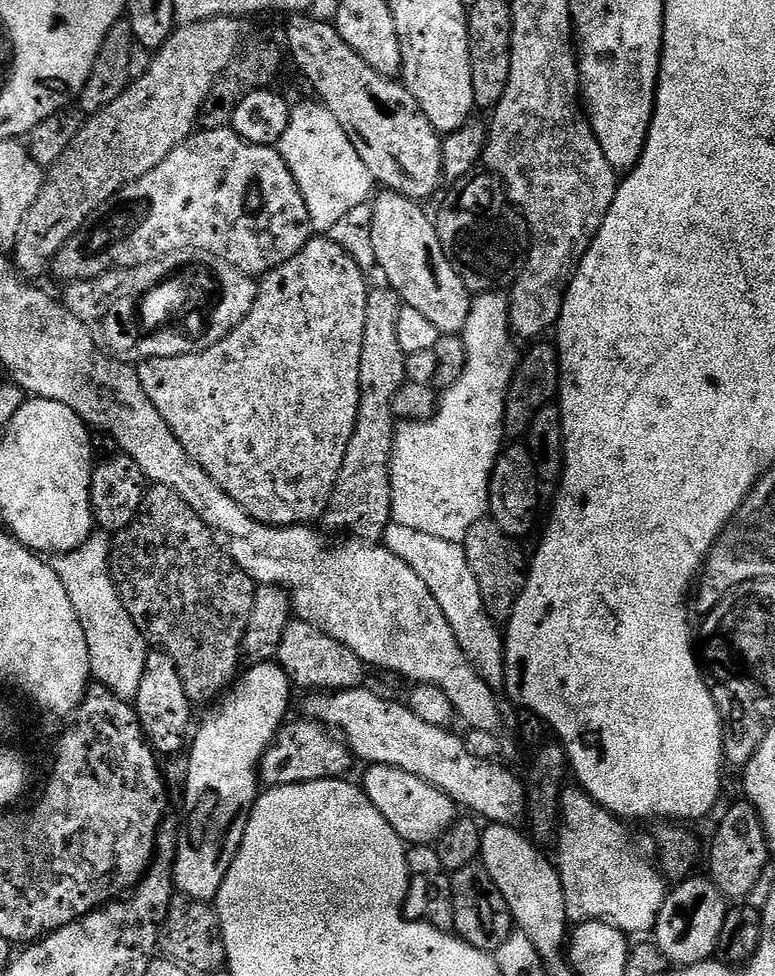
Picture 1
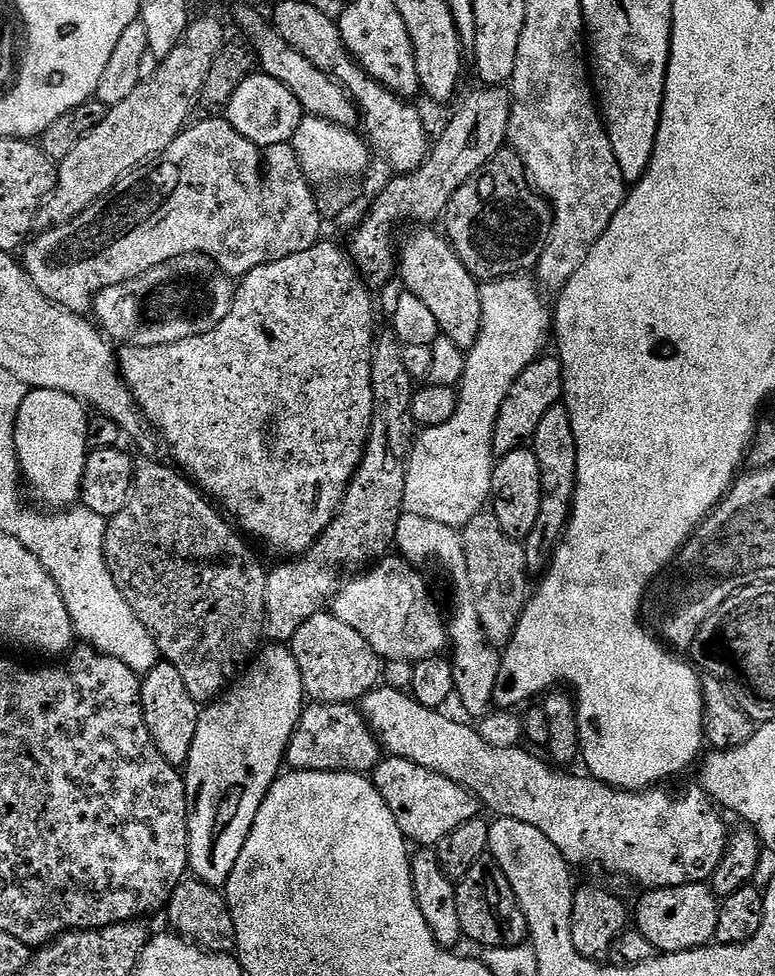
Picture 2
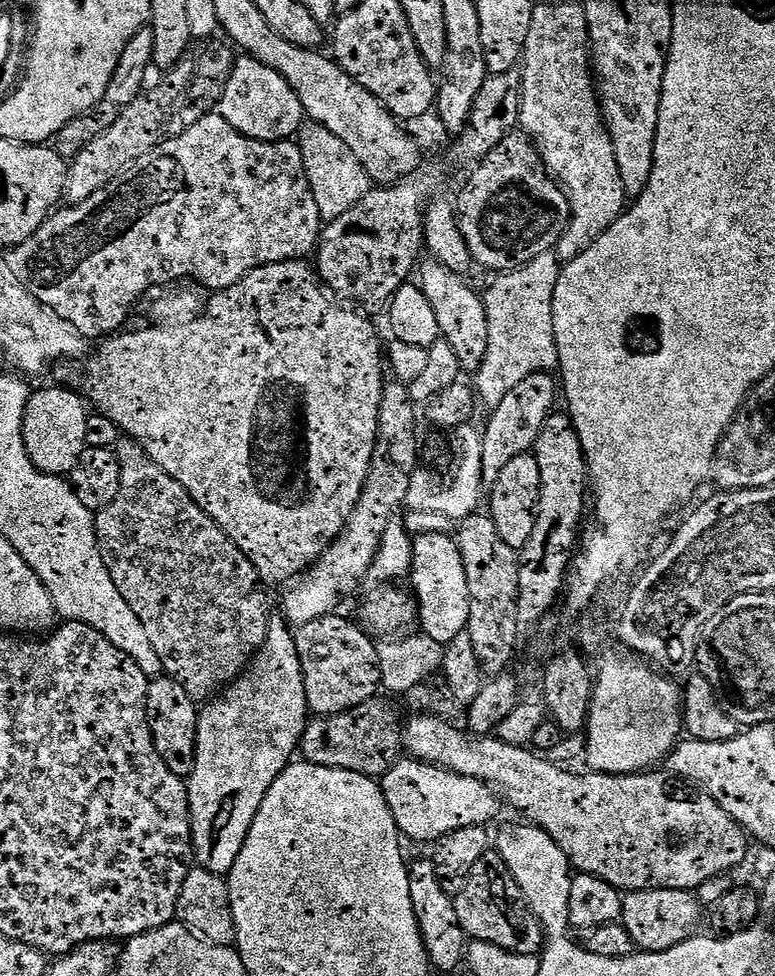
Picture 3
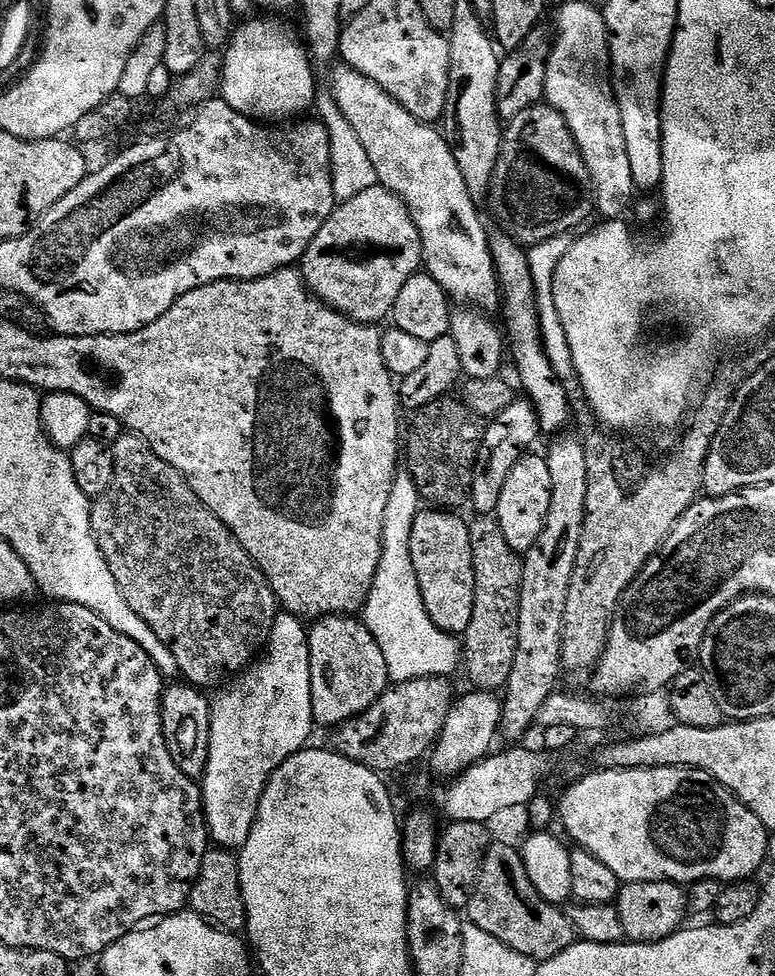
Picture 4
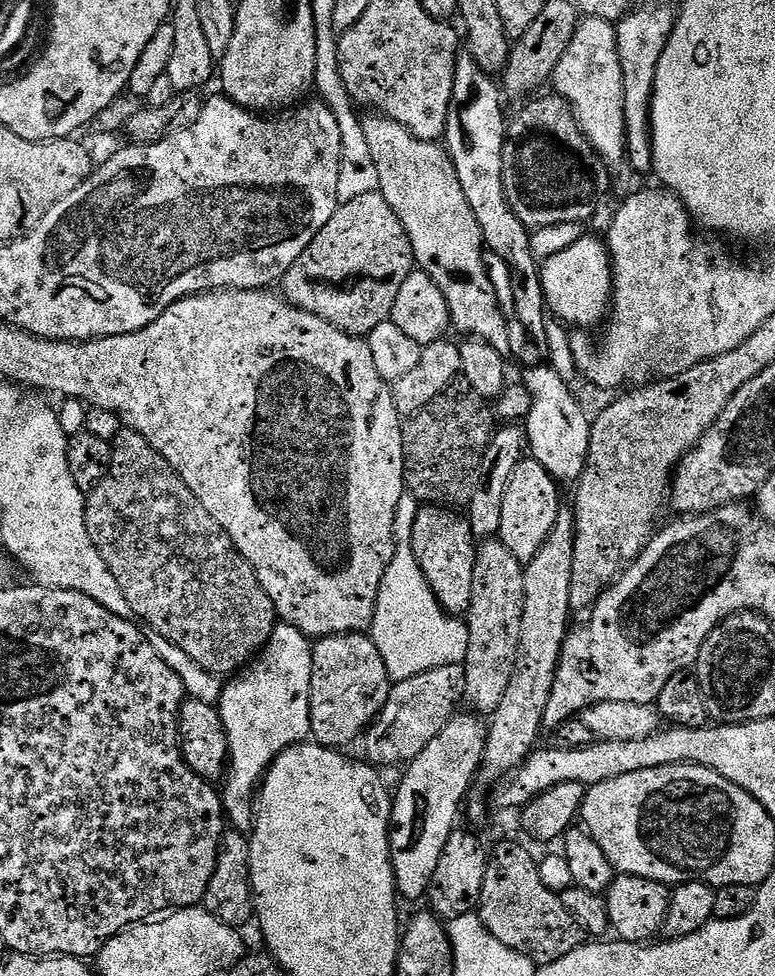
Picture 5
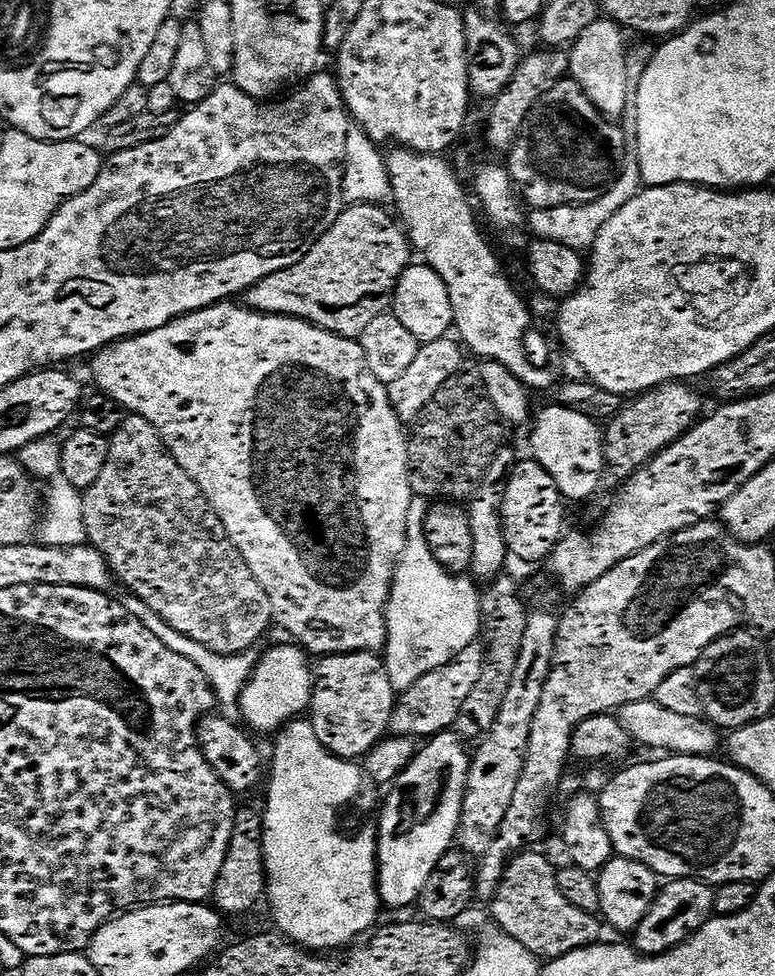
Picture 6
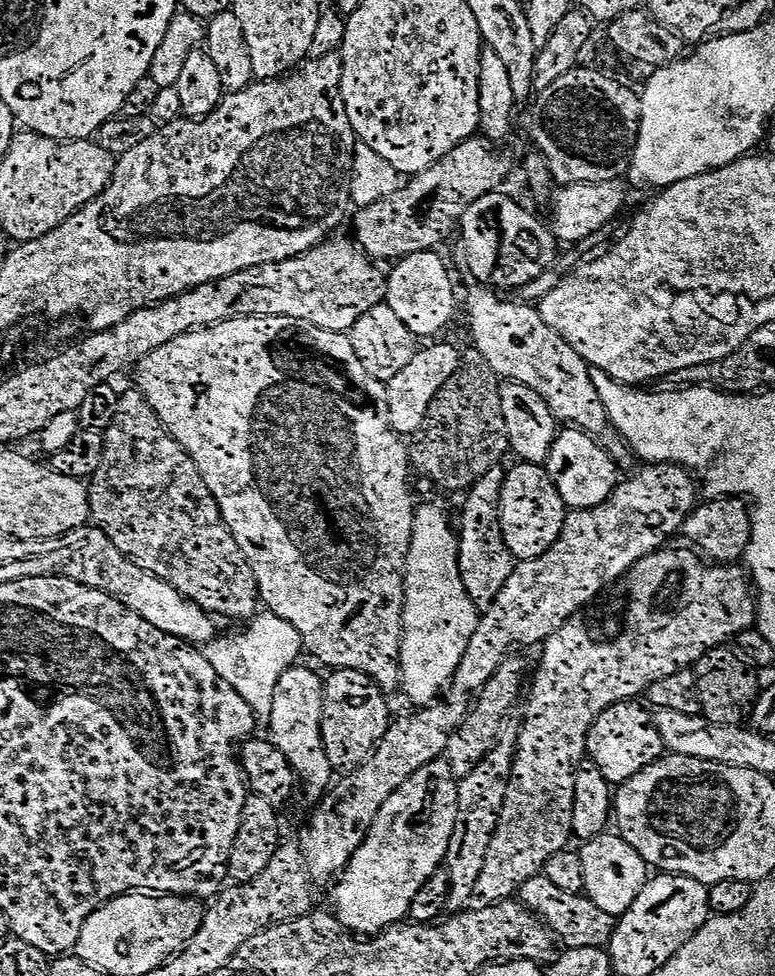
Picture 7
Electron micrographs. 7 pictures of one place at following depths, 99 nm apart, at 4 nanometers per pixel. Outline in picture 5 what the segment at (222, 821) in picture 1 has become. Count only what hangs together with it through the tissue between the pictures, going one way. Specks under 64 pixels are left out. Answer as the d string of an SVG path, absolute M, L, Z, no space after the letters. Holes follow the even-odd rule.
M277 623L255 659L223 685L218 711L228 739L228 770L222 799L224 815L233 829L253 827L254 801L268 769L285 750L305 743L312 735L312 645L313 641L294 626Z

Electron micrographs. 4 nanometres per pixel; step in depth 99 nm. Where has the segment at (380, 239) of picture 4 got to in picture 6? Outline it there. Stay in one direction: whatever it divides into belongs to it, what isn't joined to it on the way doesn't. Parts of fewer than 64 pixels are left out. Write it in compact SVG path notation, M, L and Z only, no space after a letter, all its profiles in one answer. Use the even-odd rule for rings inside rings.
M379 204L345 207L334 226L294 266L278 270L248 289L247 307L270 316L296 316L327 332L359 338L374 318L393 307L396 287L410 263L405 229L384 210Z

